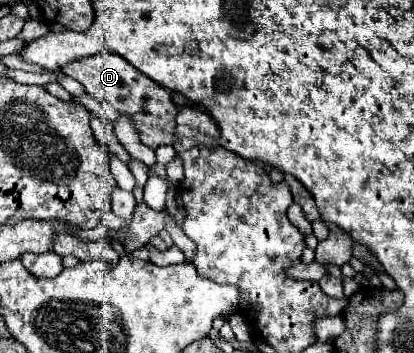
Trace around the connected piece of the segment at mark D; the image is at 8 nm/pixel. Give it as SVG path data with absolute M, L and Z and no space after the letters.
M97 53L93 57L83 57L77 61L71 61L69 65L61 67L61 71L75 81L79 81L91 97L95 97L101 103L107 103L115 107L121 115L127 115L133 119L133 127L137 129L141 143L149 149L157 149L161 145L173 145L175 141L175 117L177 107L171 101L171 95L167 89L157 85L153 79L141 75L129 61L115 53Z

